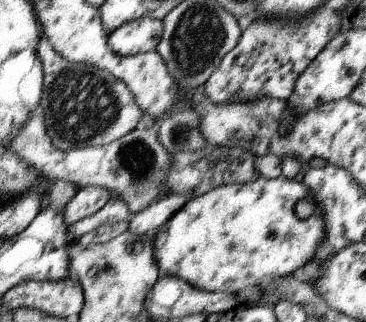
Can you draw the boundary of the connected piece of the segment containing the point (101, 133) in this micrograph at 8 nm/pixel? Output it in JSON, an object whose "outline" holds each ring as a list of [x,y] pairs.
{"outline":[[[43,35],[36,52],[40,57],[43,68],[43,91],[39,111],[44,116],[48,136],[50,136],[52,144],[56,148],[70,150],[71,148],[78,149],[110,144],[132,132],[139,126],[142,116],[146,116],[146,112],[136,104],[136,100],[134,100],[132,92],[128,90],[128,86],[124,82],[116,80],[116,77],[113,77],[106,70],[100,70],[92,65],[64,60],[50,46],[50,42]]]}

